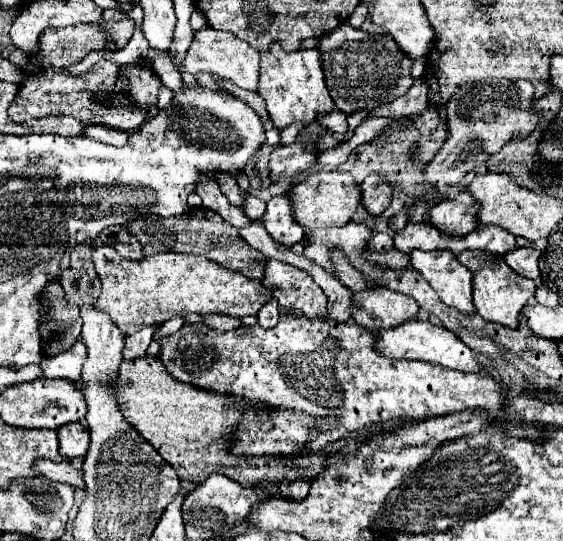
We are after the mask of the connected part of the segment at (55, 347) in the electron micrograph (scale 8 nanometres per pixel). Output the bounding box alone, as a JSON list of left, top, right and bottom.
[41,284,82,356]

